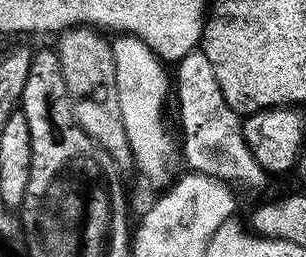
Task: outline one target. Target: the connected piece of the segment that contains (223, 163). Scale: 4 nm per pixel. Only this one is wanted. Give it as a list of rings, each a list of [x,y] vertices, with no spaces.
[[[196,48],[179,60],[175,69],[175,98],[177,94],[186,167],[235,186],[239,184],[255,190],[263,187],[269,180],[268,173],[251,154],[240,115],[227,106],[207,56]]]

